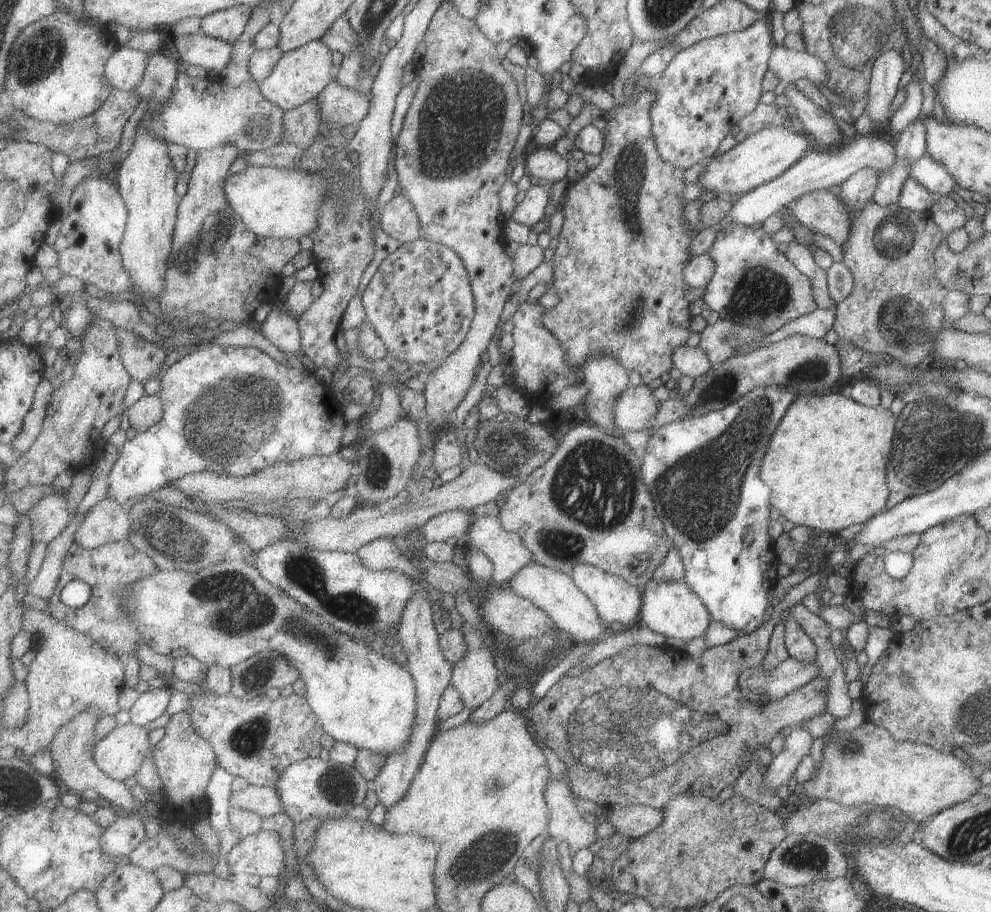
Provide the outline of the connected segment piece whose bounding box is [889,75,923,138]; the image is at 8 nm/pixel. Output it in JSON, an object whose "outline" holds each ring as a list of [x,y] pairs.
{"outline":[[[914,75],[910,83],[905,87],[906,97],[904,103],[896,110],[896,114],[889,121],[889,126],[898,138],[911,123],[923,116],[923,89],[921,80]]]}

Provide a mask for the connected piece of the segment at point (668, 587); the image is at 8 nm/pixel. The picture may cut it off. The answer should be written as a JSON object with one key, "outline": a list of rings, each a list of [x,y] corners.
{"outline":[[[653,578],[642,588],[645,592],[643,598],[643,616],[641,621],[648,629],[667,637],[690,641],[694,638],[704,637],[711,623],[711,615],[705,608],[703,601],[685,584],[685,581],[661,581],[656,583]]]}

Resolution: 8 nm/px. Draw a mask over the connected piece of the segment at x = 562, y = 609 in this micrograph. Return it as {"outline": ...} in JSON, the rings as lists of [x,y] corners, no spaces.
{"outline":[[[533,562],[508,583],[511,584],[508,588],[521,596],[530,598],[543,610],[546,610],[555,619],[560,630],[574,637],[578,644],[598,643],[609,631],[607,622],[598,615],[594,604],[580,589],[572,575]]]}

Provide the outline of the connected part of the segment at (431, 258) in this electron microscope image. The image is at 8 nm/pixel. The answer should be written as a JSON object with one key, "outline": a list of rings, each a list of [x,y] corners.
{"outline":[[[427,238],[402,245],[384,260],[363,302],[367,321],[383,338],[395,368],[449,360],[465,344],[477,316],[471,273],[463,257]]]}

